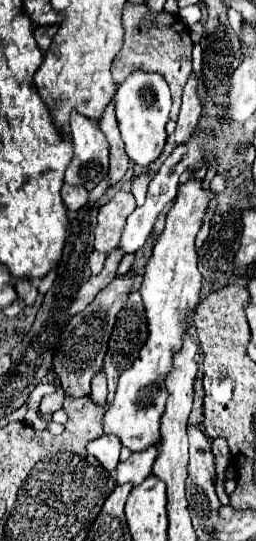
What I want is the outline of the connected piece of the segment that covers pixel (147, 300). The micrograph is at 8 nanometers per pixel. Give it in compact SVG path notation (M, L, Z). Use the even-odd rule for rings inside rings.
M190 179L186 185L180 185L176 203L166 215L166 227L146 263L140 295L146 309L148 339L134 363L120 375L114 403L104 415L104 433L116 435L130 451L144 451L160 439L160 419L168 401L166 377L172 373L174 355L182 349L190 317L200 301L202 273L198 271L194 239L202 225L208 201L210 197L200 181Z

